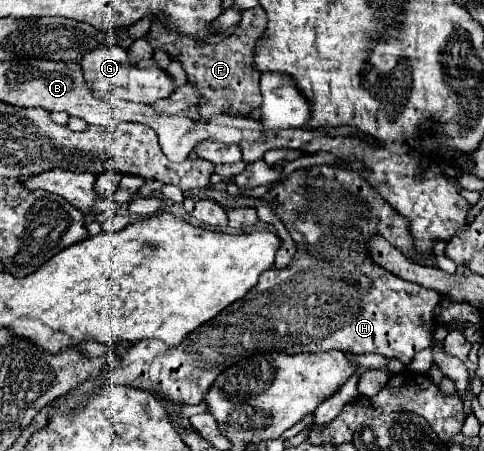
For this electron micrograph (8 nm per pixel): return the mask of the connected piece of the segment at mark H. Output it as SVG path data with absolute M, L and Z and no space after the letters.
M312 166L312 168L304 168L304 170L296 170L292 172L288 178L284 180L278 180L270 186L270 198L272 198L272 208L274 208L274 214L284 222L286 230L290 232L292 240L296 240L296 254L292 258L292 262L284 268L284 270L266 270L262 276L260 276L260 282L238 302L230 304L226 310L222 310L216 318L208 320L206 324L202 324L200 328L196 328L192 334L188 334L176 348L172 346L164 346L162 340L140 340L136 342L126 354L120 356L120 360L114 360L110 364L110 368L104 372L102 378L96 378L96 380L88 380L84 384L80 384L76 390L68 392L68 396L62 396L58 398L54 410L48 414L48 416L54 416L56 412L70 412L70 410L76 410L82 402L84 402L84 396L86 392L92 392L94 388L102 386L102 384L124 384L124 386L134 386L134 388L142 388L142 390L150 390L150 392L158 392L162 394L164 398L172 400L172 402L180 402L180 404L200 404L208 392L208 388L214 384L216 376L220 376L220 372L224 372L228 366L230 366L230 360L234 358L244 358L244 356L250 356L250 354L256 354L256 352L266 352L266 350L276 350L276 352L284 352L284 354L298 354L298 352L328 352L328 350L350 350L354 354L366 354L366 352L376 352L376 354L382 354L386 358L398 358L402 360L404 364L410 364L412 358L416 356L416 352L424 350L424 348L430 348L432 346L432 336L434 336L434 330L436 330L436 318L434 318L434 308L438 306L438 300L440 300L440 294L434 294L434 292L420 292L420 286L418 284L410 284L410 282L404 282L400 280L400 276L388 272L386 268L380 268L372 258L370 258L370 252L368 252L368 240L374 238L374 236L382 236L384 240L388 240L394 248L398 248L400 252L404 252L408 258L416 260L418 258L418 250L414 246L414 236L410 232L410 224L408 224L408 218L406 216L400 216L400 212L396 212L378 192L376 188L372 188L368 184L368 180L362 180L360 174L352 172L352 170L346 170L342 166Z

